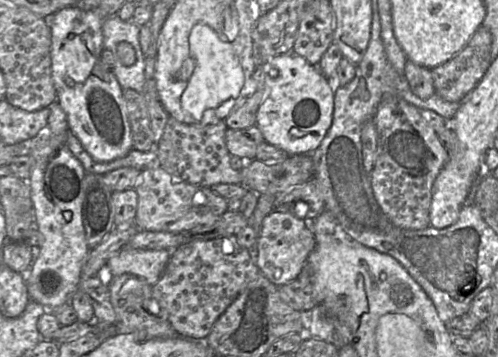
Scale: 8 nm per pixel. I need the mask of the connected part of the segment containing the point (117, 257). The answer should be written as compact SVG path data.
M124 247L112 256L97 274L105 285L113 277L133 274L154 286L164 273L173 250L138 250Z

